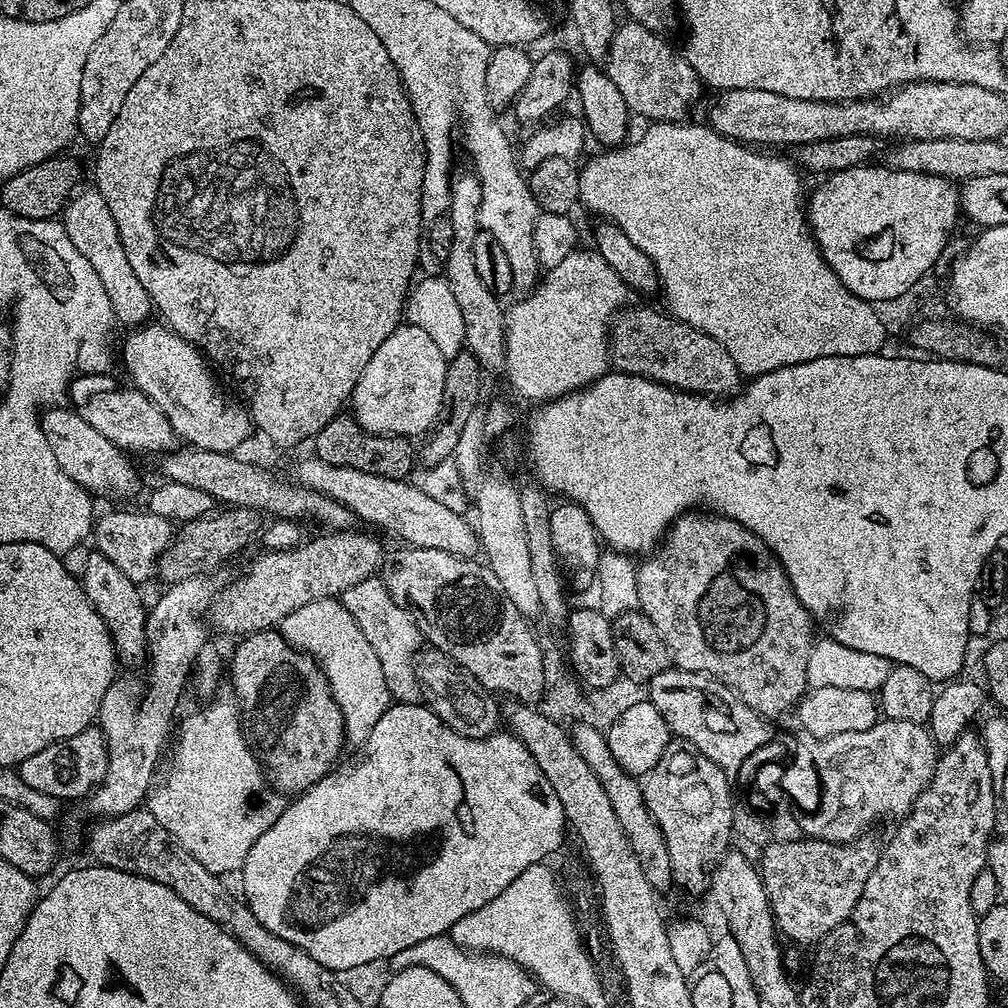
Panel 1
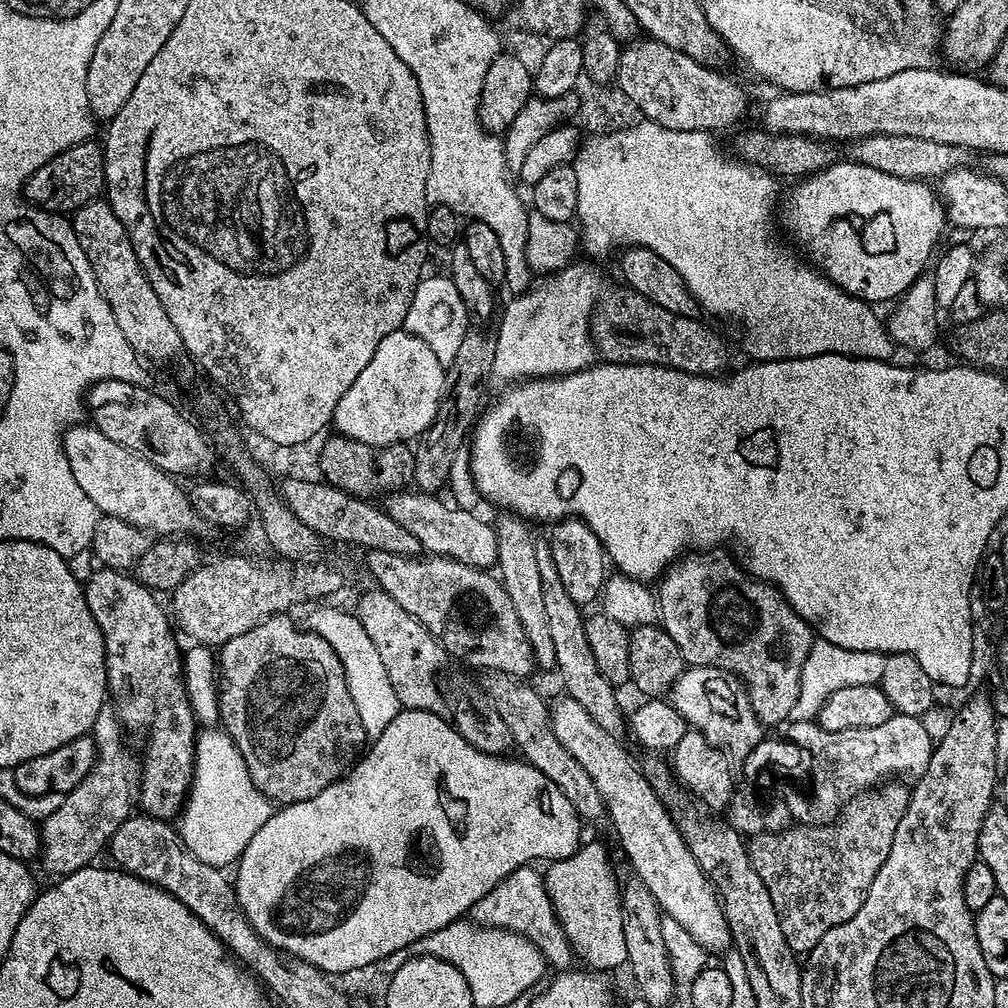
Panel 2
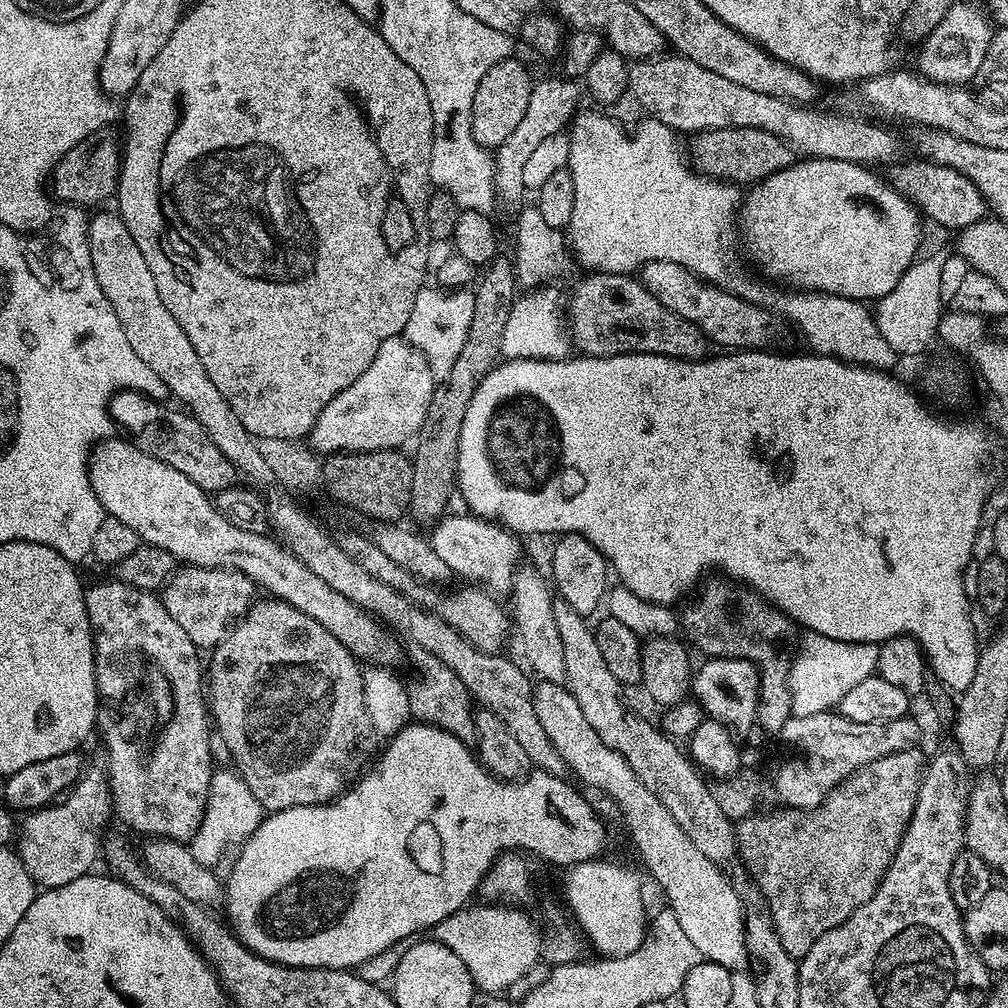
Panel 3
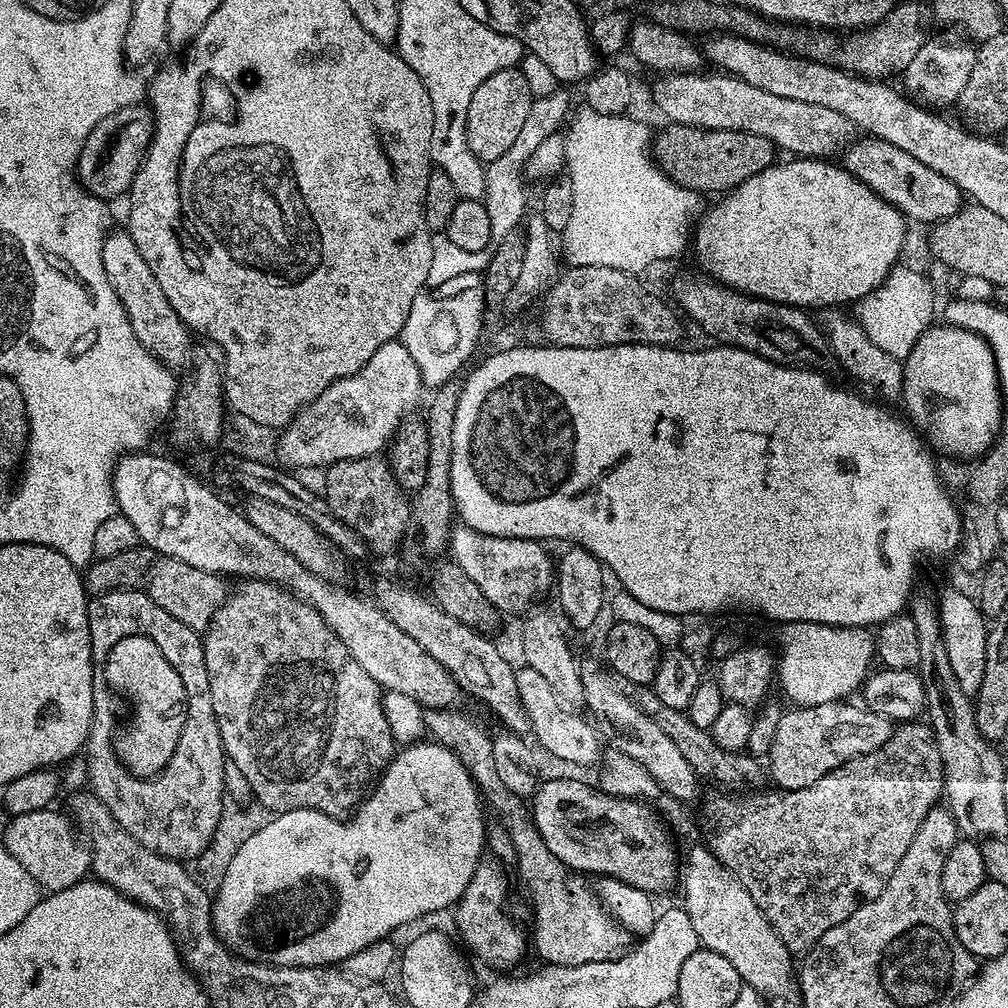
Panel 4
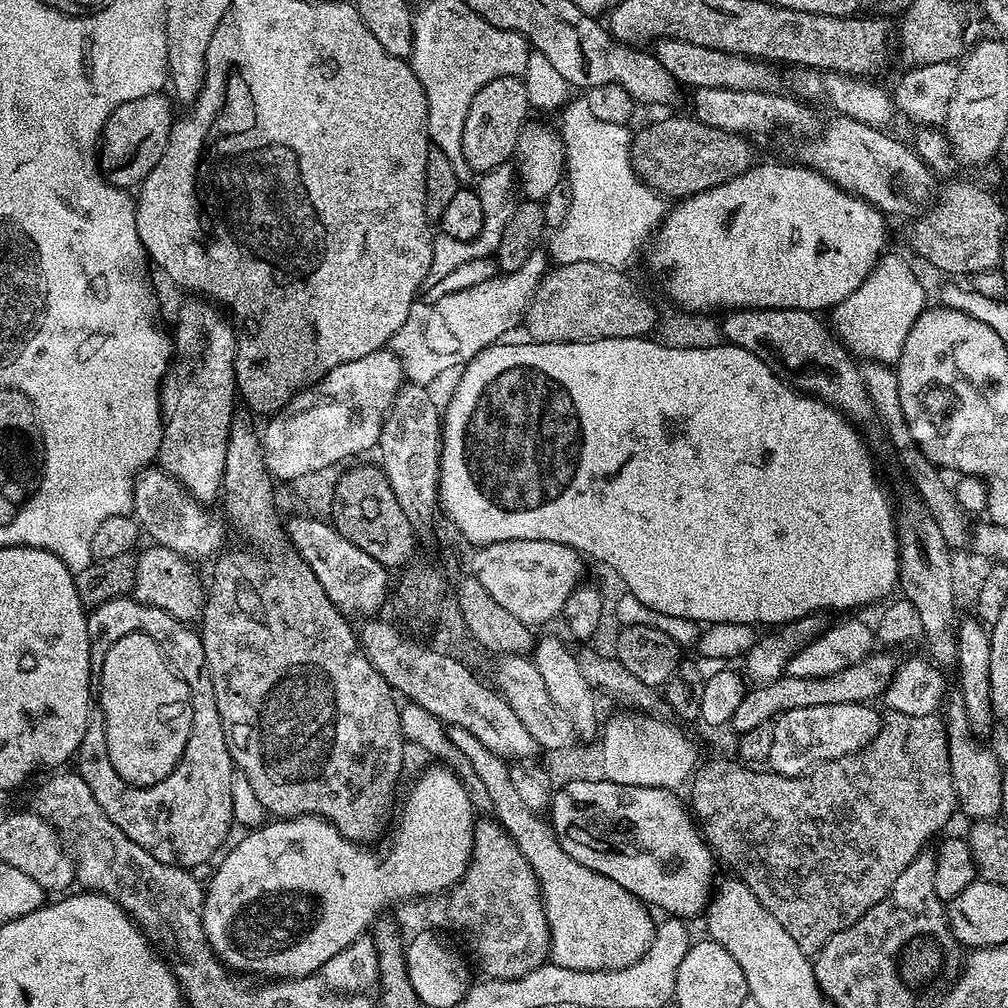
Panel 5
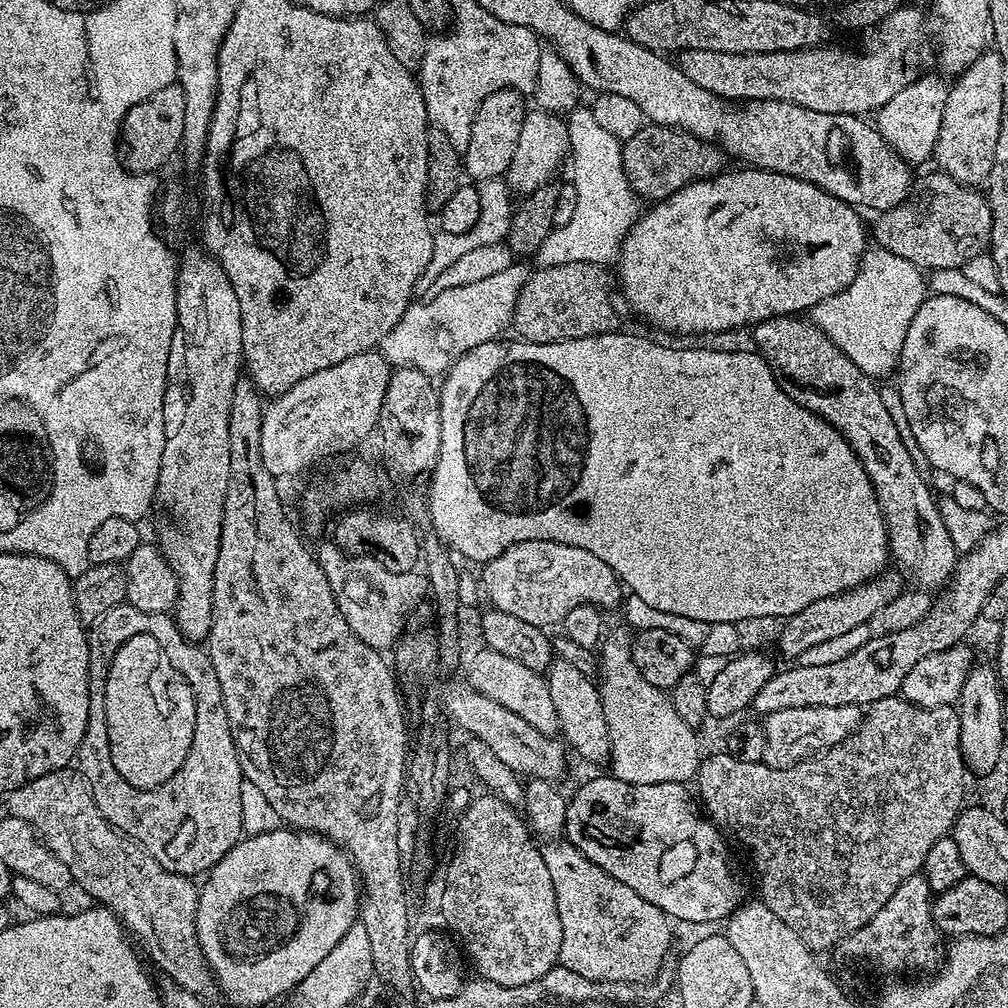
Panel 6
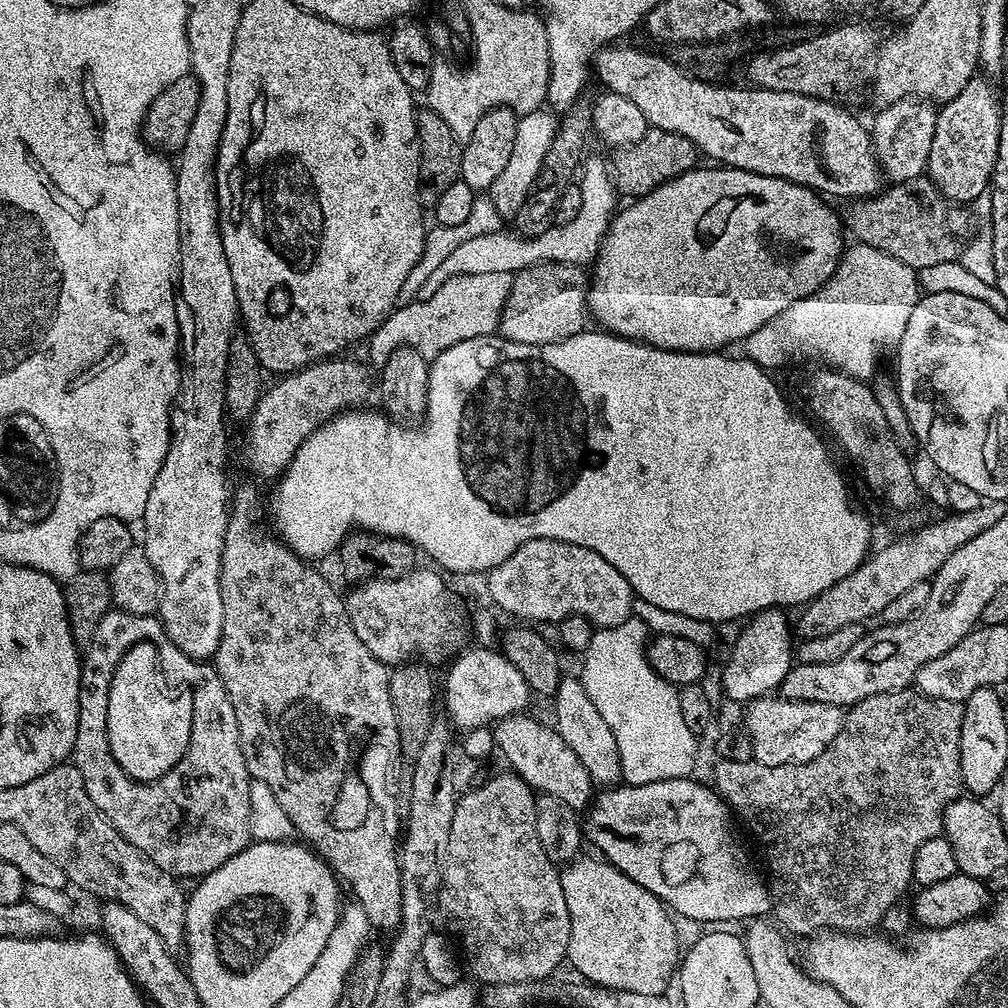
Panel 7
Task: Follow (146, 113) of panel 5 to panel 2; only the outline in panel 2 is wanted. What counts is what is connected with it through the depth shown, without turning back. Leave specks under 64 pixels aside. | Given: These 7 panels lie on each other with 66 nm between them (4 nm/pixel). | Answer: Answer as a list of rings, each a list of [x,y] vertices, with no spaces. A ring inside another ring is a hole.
[[[95,139],[83,140],[81,144],[62,150],[46,166],[38,166],[24,183],[23,199],[47,212],[71,214],[84,204],[89,204],[104,192],[104,150]]]

